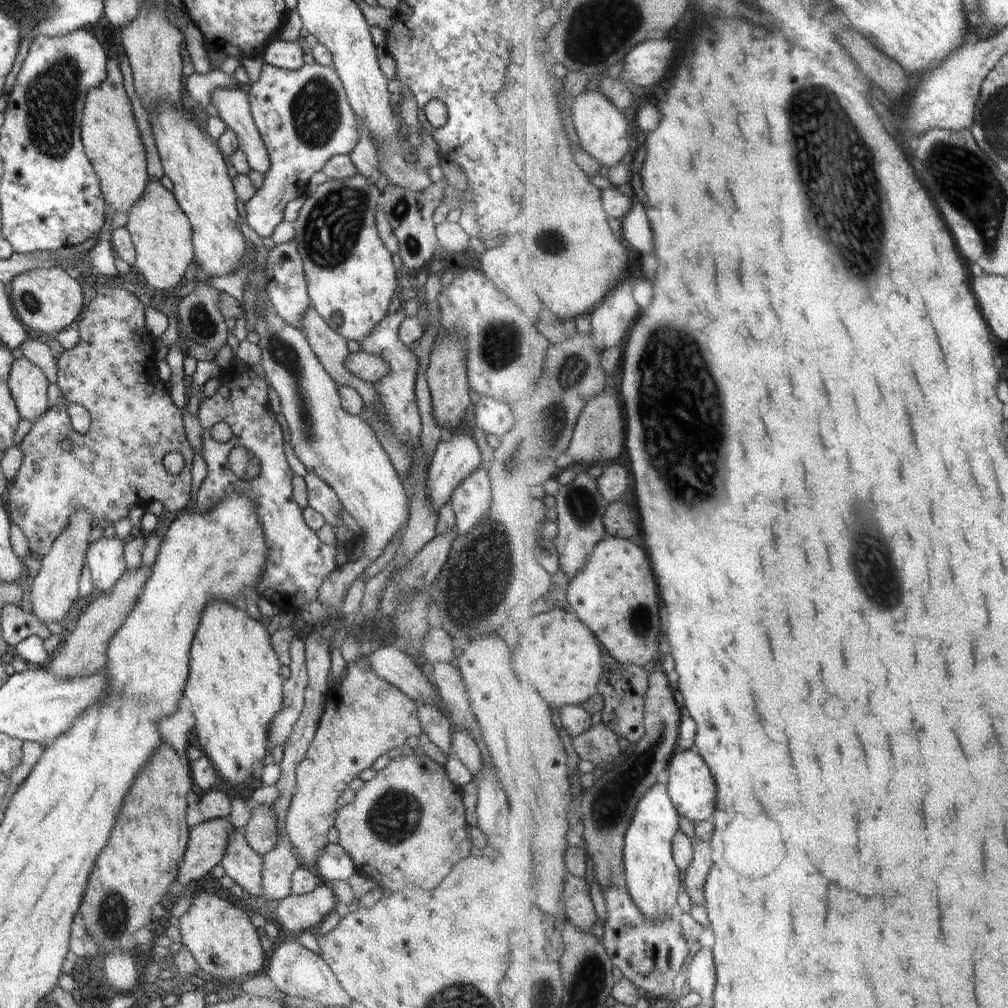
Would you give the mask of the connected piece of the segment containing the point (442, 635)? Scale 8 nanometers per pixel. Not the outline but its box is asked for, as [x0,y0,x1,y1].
[421,626,456,663]

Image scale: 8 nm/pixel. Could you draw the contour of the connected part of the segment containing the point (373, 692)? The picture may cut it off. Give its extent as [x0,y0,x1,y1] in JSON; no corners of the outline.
[285,654,423,880]

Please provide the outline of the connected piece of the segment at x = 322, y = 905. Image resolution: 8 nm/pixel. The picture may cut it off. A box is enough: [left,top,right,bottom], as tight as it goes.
[276,883,337,931]

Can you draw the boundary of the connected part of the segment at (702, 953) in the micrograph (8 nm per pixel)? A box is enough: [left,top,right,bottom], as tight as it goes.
[687,947,718,1000]

